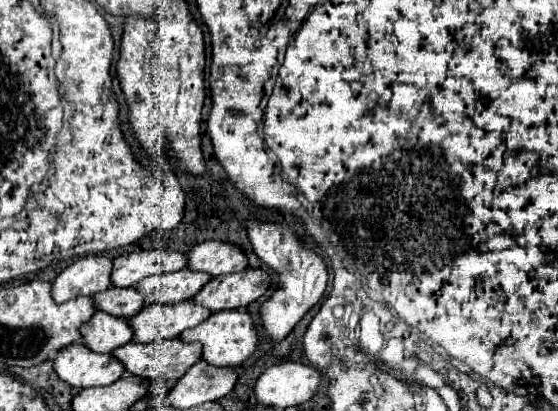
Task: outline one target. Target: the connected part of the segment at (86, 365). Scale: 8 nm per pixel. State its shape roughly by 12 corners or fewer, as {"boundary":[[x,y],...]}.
{"boundary":[[62,348],[54,370],[72,388],[114,384],[126,372],[114,354]]}

